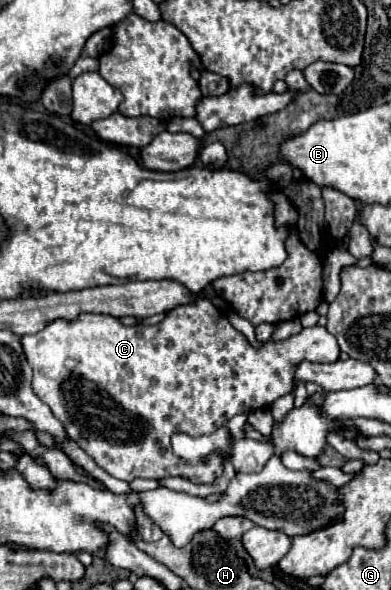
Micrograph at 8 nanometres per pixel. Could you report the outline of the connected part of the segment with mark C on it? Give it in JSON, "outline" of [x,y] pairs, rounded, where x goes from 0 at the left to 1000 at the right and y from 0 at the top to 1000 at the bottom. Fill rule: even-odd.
{"outline":[[[522,503],[445,520],[399,551],[322,554],[271,534],[205,534],[189,547],[153,541],[87,568],[61,568],[56,585],[87,625],[82,649],[92,669],[159,710],[174,737],[271,802],[312,815],[471,808],[506,822],[547,819],[568,805],[573,775],[563,764],[542,764],[522,781],[491,788],[445,771],[435,751],[445,734],[476,734],[486,741],[537,737],[609,700],[691,693],[711,673],[747,666],[752,632],[772,612],[854,615],[870,602],[854,568],[818,551],[772,558],[726,578],[670,581],[655,592],[588,551],[583,537]]]}

